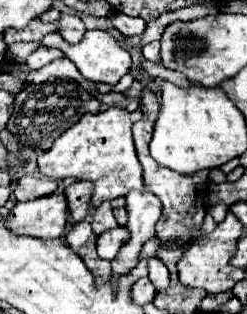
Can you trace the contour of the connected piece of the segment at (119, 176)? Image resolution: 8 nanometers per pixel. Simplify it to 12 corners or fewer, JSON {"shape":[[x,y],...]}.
{"shape":[[140,111],[84,113],[38,169],[94,185],[98,207],[144,189]]}

